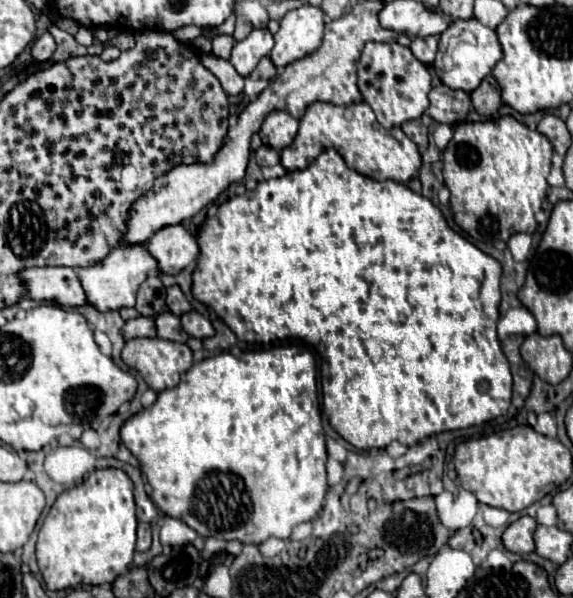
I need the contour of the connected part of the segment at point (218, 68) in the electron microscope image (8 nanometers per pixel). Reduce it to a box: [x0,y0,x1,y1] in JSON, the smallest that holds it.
[199,53,245,95]

